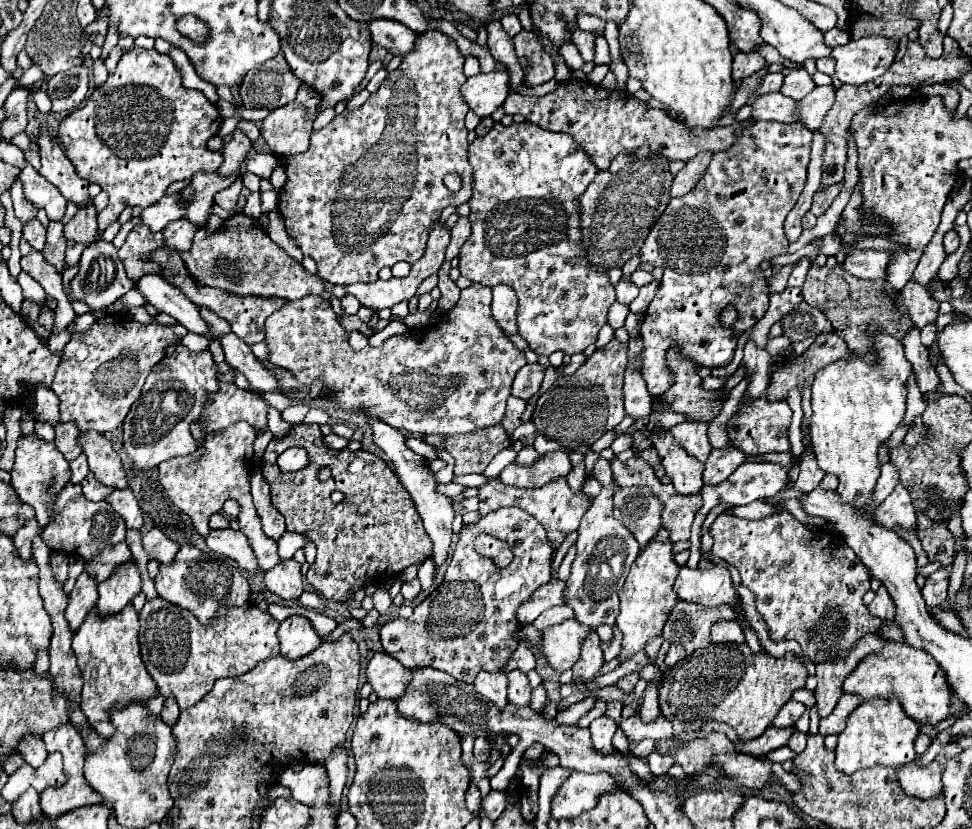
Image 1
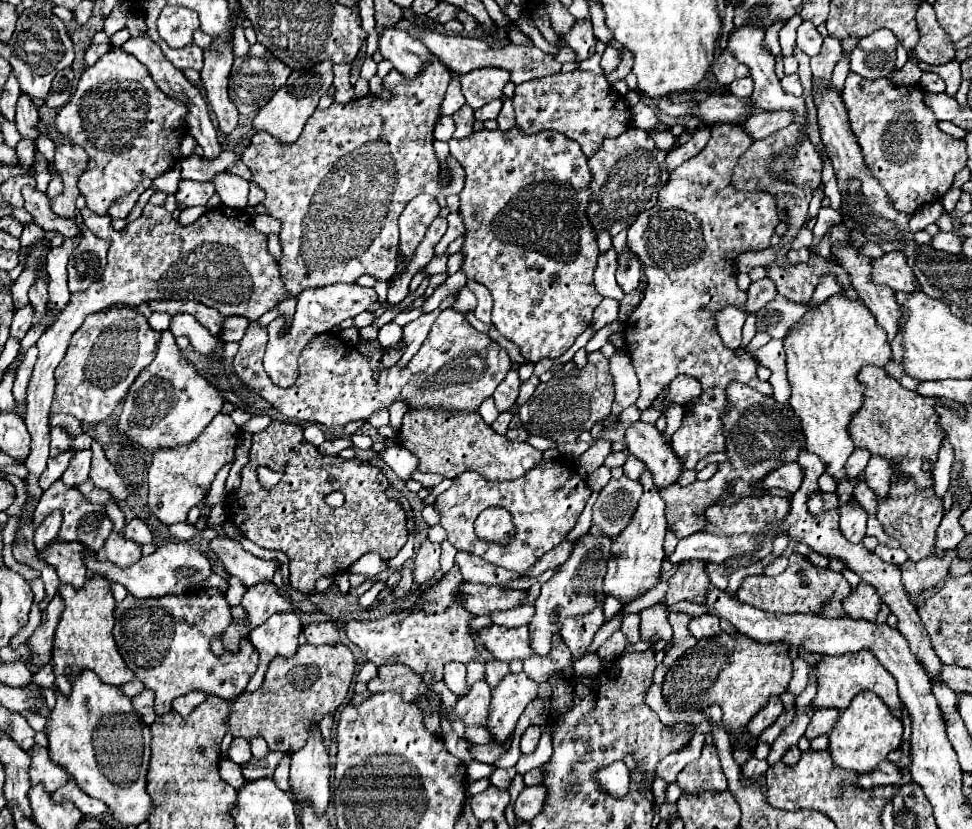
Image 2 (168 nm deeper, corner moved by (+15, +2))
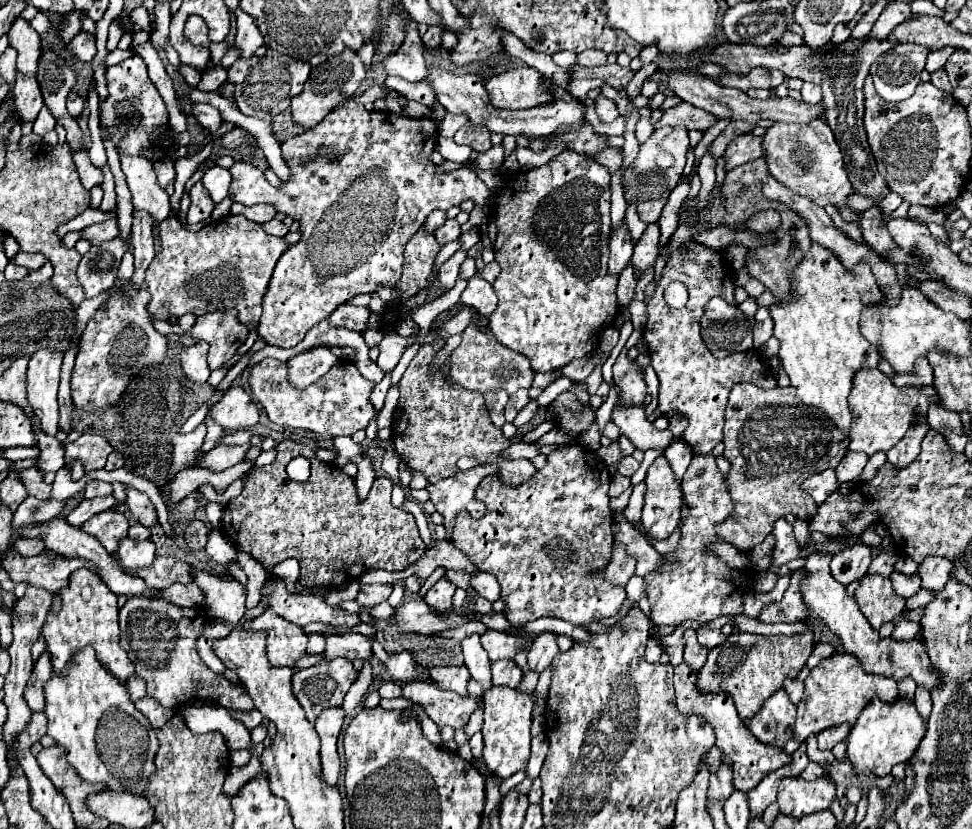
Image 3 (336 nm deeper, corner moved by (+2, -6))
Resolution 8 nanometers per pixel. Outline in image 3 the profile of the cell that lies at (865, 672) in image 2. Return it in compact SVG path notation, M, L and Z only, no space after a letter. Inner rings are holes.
M836 653L828 659L824 659L818 667L810 671L810 677L804 681L804 697L798 703L798 717L794 727L794 739L806 741L806 737L816 735L828 727L850 723L854 725L862 709L872 701L874 697L882 699L884 703L894 703L900 697L898 683L890 677L878 677L874 673L866 673L862 669L862 663L852 653Z

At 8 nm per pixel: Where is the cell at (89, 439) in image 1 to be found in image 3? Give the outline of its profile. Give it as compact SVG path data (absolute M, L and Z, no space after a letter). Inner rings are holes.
M124 485L124 491L126 491L126 505L128 505L132 517L142 525L152 527L158 521L158 517L156 517L156 509L154 509L152 501L148 499L148 495L140 493L138 489L134 489L130 485Z

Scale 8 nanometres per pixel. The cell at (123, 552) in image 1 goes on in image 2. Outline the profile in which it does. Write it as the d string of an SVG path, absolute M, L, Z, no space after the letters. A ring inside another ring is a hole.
M53 539L45 551L39 551L37 557L41 561L45 561L47 565L55 567L57 575L59 575L59 581L61 583L69 583L73 585L75 589L81 589L81 585L85 583L85 565L81 561L81 553L85 551L87 547L85 545L79 545L79 543L67 543L67 541L59 541L59 539Z

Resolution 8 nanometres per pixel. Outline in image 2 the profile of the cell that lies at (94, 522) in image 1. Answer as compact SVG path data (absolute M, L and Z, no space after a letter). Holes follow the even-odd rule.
M55 481L47 491L43 491L41 499L39 499L39 505L35 509L35 517L33 517L33 523L35 527L55 509L61 509L63 511L63 525L61 525L61 531L57 537L65 539L65 541L77 541L77 543L83 543L87 545L91 551L99 551L101 545L105 543L105 537L111 533L113 529L113 523L111 519L107 517L105 513L105 507L99 505L99 503L91 503L85 495L81 495L79 489L73 489L73 487L65 487L63 481Z

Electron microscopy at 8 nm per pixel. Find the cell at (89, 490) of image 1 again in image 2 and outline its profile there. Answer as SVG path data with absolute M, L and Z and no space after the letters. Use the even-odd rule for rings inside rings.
M77 451L69 463L69 469L63 473L61 481L69 487L79 487L89 477L89 469L91 469L91 453Z

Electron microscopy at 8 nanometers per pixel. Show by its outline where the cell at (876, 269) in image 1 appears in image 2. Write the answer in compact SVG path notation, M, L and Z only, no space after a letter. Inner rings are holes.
M889 253L881 259L873 259L873 279L877 283L887 283L893 291L913 293L917 289L915 275L903 253Z

